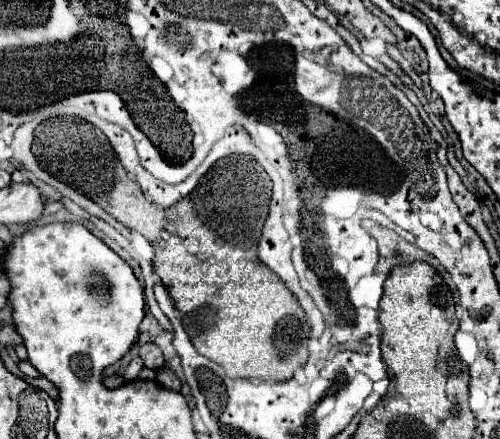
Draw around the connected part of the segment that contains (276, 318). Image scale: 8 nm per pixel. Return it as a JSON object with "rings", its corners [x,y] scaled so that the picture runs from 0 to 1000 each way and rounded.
{"rings":[[[124,262],[84,276],[68,298],[64,344],[92,394],[132,417],[148,435],[172,444],[228,499],[248,508],[256,522],[276,526],[300,549],[312,572],[304,590],[308,617],[320,626],[352,704],[360,708],[364,740],[372,745],[380,777],[400,809],[412,809],[420,822],[444,831],[460,863],[568,868],[580,863],[584,850],[612,827],[620,745],[608,731],[608,708],[576,654],[532,604],[524,604],[512,581],[528,508],[524,462],[540,462],[544,426],[540,403],[512,362],[476,353],[432,367],[372,453],[356,458],[348,472],[320,481],[296,462],[284,449],[276,421],[256,408],[212,308],[160,267]]]}

